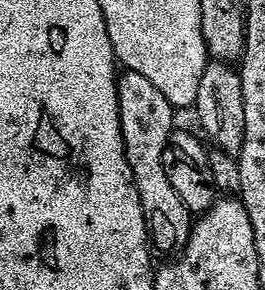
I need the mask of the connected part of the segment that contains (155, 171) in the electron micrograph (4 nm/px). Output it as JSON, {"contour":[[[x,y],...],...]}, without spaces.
{"contour":[[[130,70],[118,73],[117,99],[123,148],[127,164],[131,164],[135,188],[139,192],[145,230],[154,251],[162,250],[163,253],[172,255],[184,246],[191,225],[191,211],[187,204],[183,204],[183,200],[179,200],[179,192],[175,192],[171,180],[167,180],[167,172],[163,172],[163,148],[167,148],[169,133],[175,129],[175,107],[167,100],[167,96],[163,96],[163,92],[159,92],[159,88],[155,88],[155,84],[151,84],[151,80]]]}

